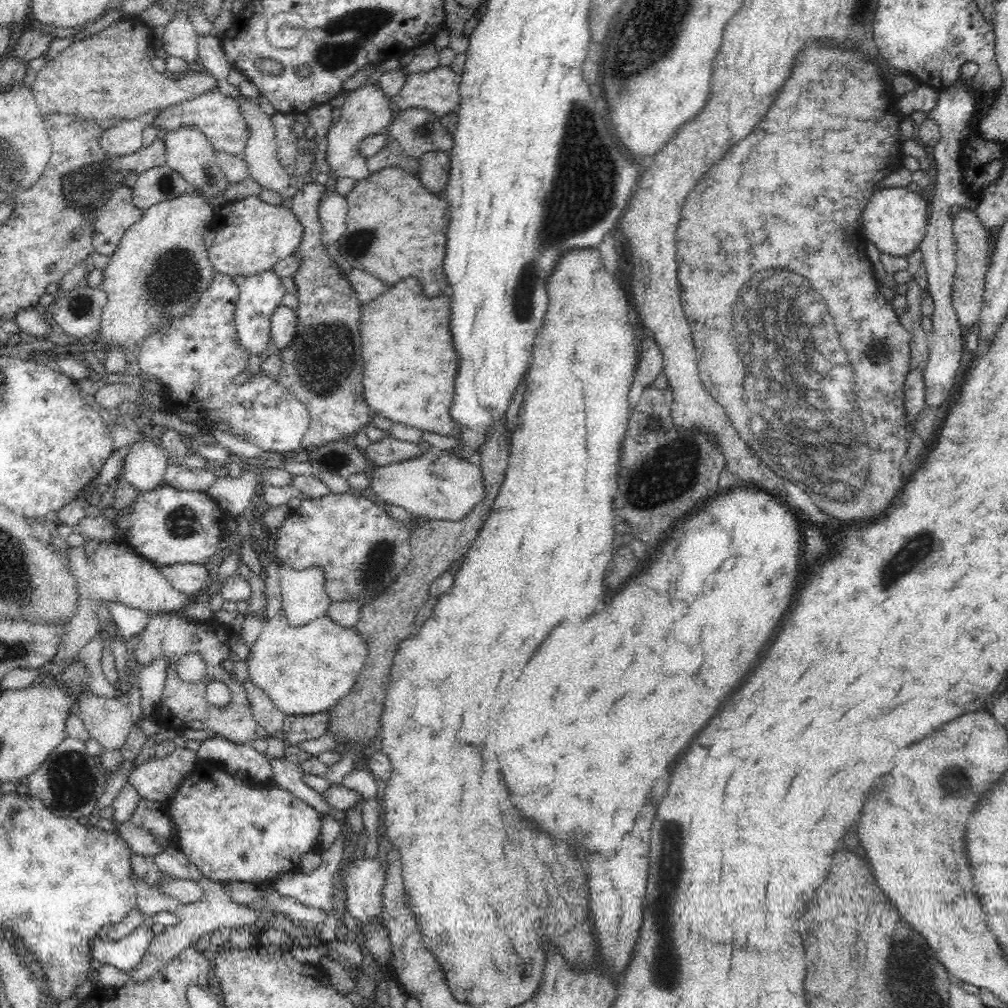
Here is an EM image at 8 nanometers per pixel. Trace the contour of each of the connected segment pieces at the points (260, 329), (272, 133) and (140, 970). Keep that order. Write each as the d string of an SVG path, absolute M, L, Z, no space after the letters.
M272 271L246 277L237 288L239 294L234 302L234 327L238 335L238 347L246 353L247 359L251 356L262 357L268 348L271 316L280 306L282 295L286 292L285 288L280 282L280 277L274 275Z
M240 92L238 96L234 96L232 99L238 103L238 111L244 117L244 123L246 123L246 129L248 129L248 141L241 157L246 161L250 178L254 179L254 182L263 189L280 194L280 197L282 197L282 204L280 205L288 206L286 202L291 202L295 198L296 193L302 188L304 179L292 176L289 170L280 164L277 158L276 131L271 117L264 113L260 109L260 105L254 103L252 98L243 96Z
M206 877L200 878L197 883L202 887L202 898L195 903L189 905L183 905L182 903L164 895L163 910L172 911L175 915L179 916L180 922L177 925L168 927L163 934L160 934L151 940L148 950L142 957L142 961L130 972L130 981L133 984L144 984L148 982L150 978L154 978L161 968L168 962L172 961L172 958L178 956L185 948L188 948L190 944L200 943L201 937L205 934L212 933L218 928L226 928L240 926L242 928L259 926L258 911L254 909L248 909L243 905L234 903L228 896L228 893L224 890L224 886L216 884Z

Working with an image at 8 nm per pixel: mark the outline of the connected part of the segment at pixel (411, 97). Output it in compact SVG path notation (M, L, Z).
M440 67L426 73L408 75L404 87L392 98L401 110L422 107L436 117L457 110L460 104L461 76L449 67Z

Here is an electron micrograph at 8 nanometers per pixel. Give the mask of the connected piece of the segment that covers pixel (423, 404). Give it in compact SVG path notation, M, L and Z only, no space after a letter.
M403 278L392 286L386 294L378 296L370 304L362 304L360 334L362 354L364 354L364 380L362 393L366 405L375 415L383 416L391 422L418 428L421 432L435 432L442 436L455 436L460 430L450 415L448 408L454 396L454 374L458 366L458 353L452 346L448 316L450 309L448 294L438 298L426 298L417 278Z

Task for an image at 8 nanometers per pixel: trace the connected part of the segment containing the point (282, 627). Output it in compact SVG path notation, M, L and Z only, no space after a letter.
M280 610L273 620L265 622L262 632L249 648L246 664L252 684L260 688L260 691L264 691L280 712L286 716L315 715L326 713L331 706L356 688L356 681L365 668L366 654L368 654L368 643L362 635L354 631L354 628L350 630L341 628L326 616L306 626L291 628L286 615Z

